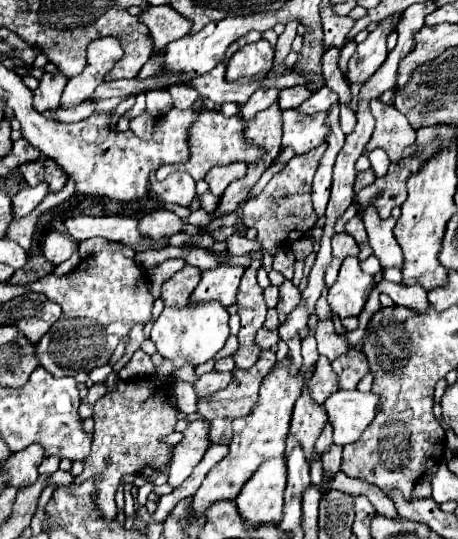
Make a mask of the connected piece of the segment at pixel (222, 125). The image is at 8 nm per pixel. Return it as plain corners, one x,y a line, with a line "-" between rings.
204,110
200,112
196,124
192,126
190,132
190,160
184,164
174,164
174,166
164,166
162,170
188,170
194,180
202,180
208,170
216,164
232,164
232,162
246,162
246,164
254,164
260,162
264,158
264,148
260,148
258,144
254,144
252,140
246,138
244,134
244,120
240,116
230,116
226,118
222,112
218,110

